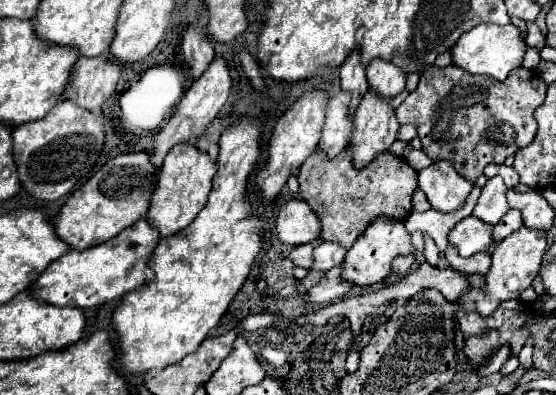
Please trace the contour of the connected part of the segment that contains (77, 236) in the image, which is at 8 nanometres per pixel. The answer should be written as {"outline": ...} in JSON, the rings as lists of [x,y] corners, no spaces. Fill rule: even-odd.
{"outline":[[[125,153],[107,161],[89,181],[85,181],[59,213],[51,219],[55,233],[61,241],[69,243],[71,249],[83,251],[95,245],[101,245],[123,229],[133,225],[137,219],[147,215],[149,195],[153,191],[155,169],[149,161],[149,153]]]}

